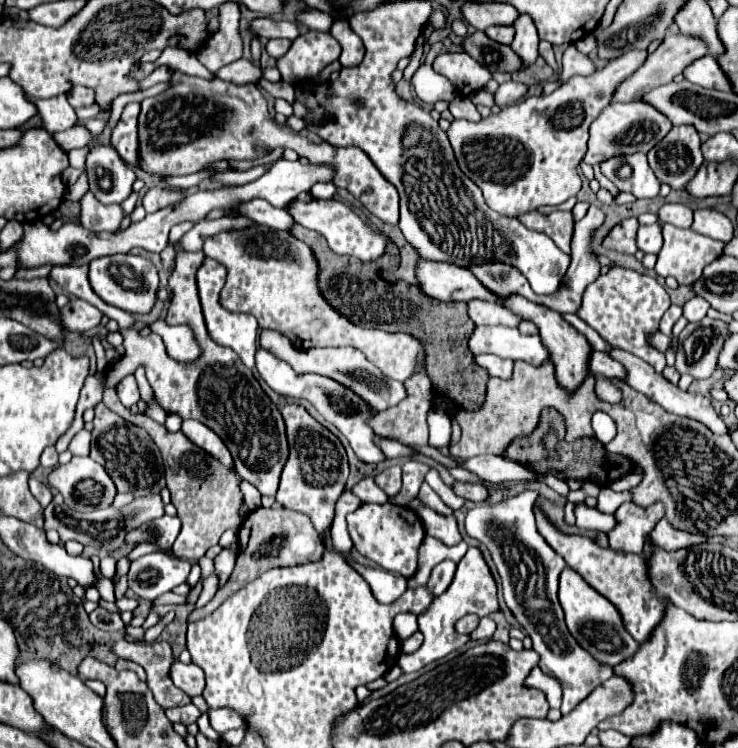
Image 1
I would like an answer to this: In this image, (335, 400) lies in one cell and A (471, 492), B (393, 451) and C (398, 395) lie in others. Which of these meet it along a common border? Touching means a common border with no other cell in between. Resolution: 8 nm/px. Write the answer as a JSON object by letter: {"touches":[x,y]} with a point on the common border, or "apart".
{"A":"apart","B":{"touches":[380,448]},"C":{"touches":[320,374]}}

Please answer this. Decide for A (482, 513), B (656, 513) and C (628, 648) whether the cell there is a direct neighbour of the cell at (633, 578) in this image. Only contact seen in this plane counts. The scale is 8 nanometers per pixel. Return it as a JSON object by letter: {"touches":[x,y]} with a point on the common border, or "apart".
{"A":{"touches":[546,540]},"B":{"touches":[623,552]},"C":{"touches":[607,599]}}

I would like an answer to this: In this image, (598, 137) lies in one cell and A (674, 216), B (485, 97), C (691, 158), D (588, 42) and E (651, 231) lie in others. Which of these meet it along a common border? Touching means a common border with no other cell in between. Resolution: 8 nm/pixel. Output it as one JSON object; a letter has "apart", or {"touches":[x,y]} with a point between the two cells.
{"A":"apart","B":"apart","C":{"touches":[660,140]},"D":"apart","E":"apart"}

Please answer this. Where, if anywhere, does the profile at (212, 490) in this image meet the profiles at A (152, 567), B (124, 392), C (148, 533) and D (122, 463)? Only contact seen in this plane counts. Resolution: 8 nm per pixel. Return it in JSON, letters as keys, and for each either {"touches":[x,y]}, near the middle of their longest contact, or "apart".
{"A":{"touches":[184,559]},"B":{"touches":[120,399]},"C":{"touches":[179,530]},"D":{"touches":[146,432]}}

